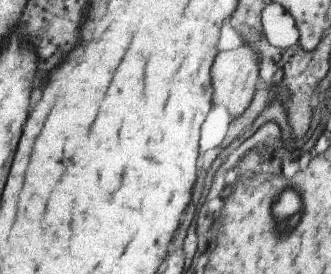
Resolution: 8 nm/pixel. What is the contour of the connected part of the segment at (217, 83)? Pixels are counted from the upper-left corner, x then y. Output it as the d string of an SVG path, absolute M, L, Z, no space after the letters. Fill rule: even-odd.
M242 41L236 49L217 52L209 69L210 83L212 86L211 104L225 106L229 112L229 120L233 122L241 116L252 99L255 81L258 77L258 64L256 55Z

